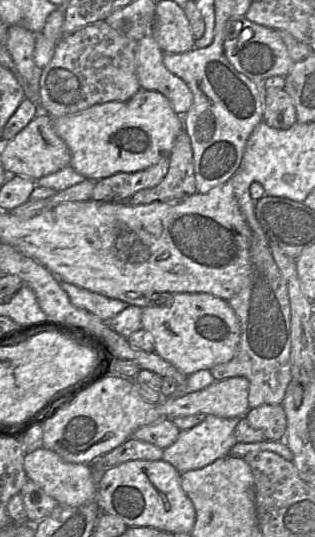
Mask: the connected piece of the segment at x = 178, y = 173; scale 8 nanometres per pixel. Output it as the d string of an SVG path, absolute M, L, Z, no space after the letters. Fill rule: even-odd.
M184 128L175 140L169 159L169 168L164 179L152 188L133 194L128 199L129 204L175 202L197 193L191 140Z

